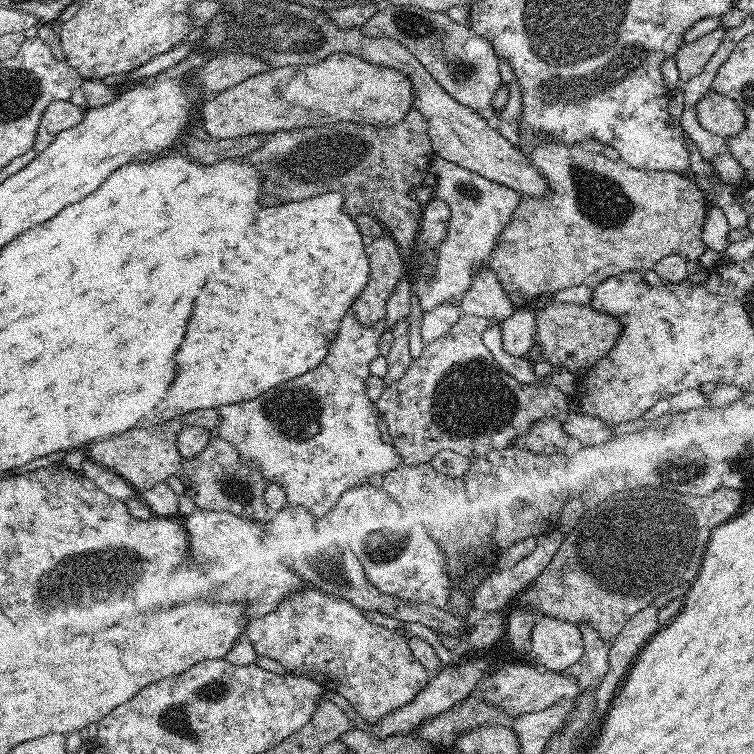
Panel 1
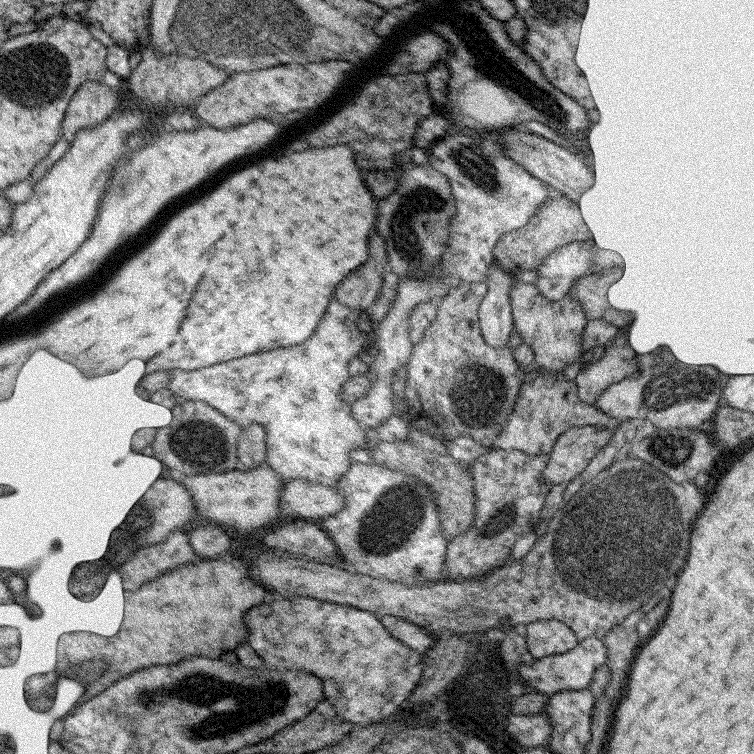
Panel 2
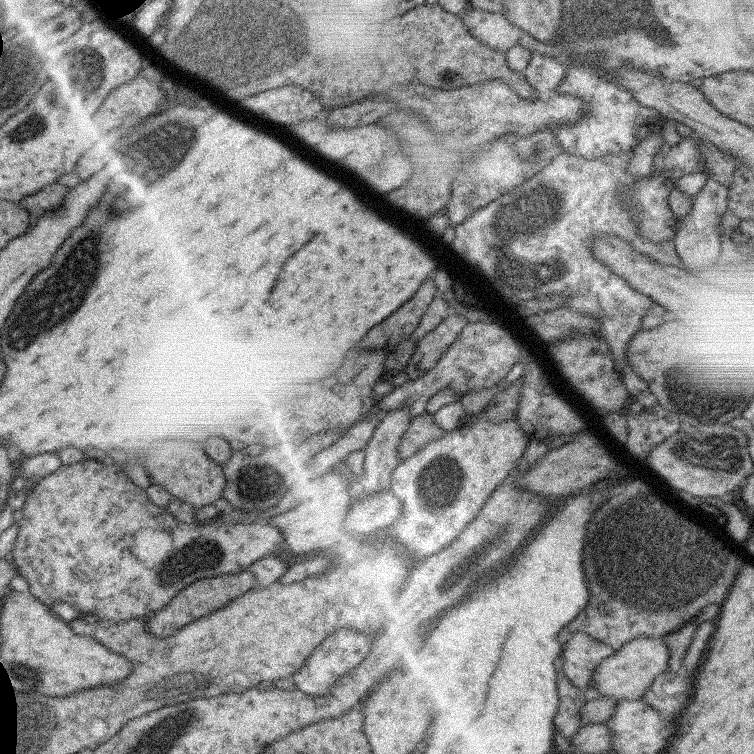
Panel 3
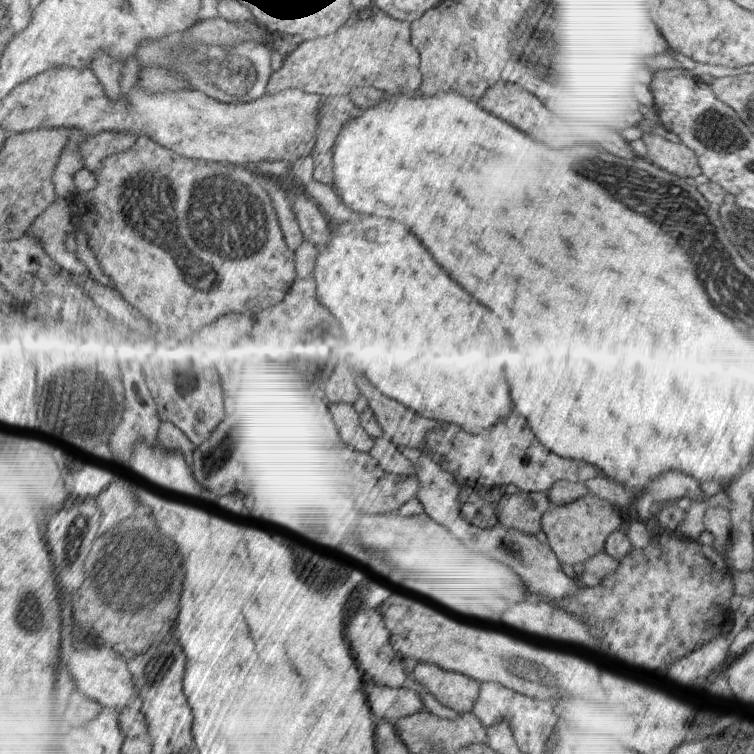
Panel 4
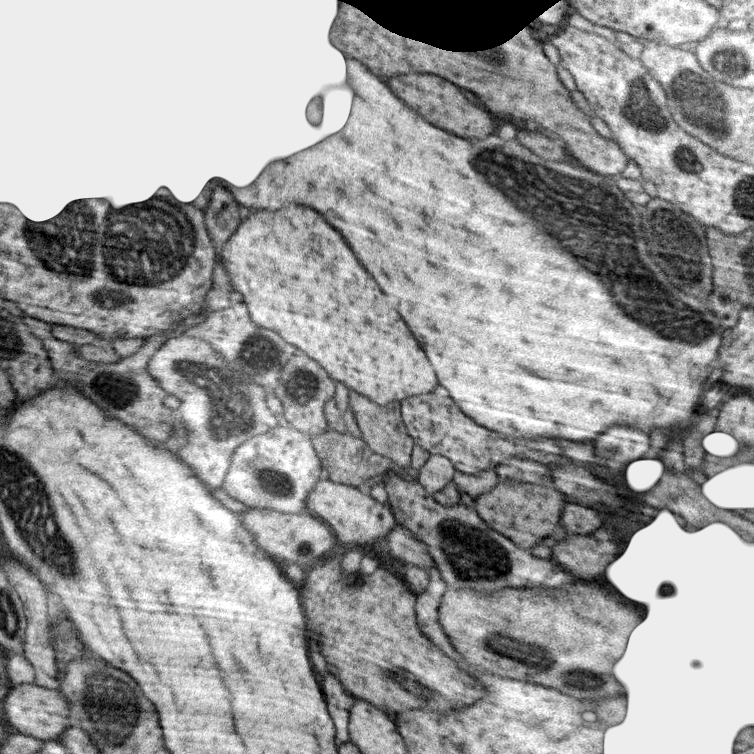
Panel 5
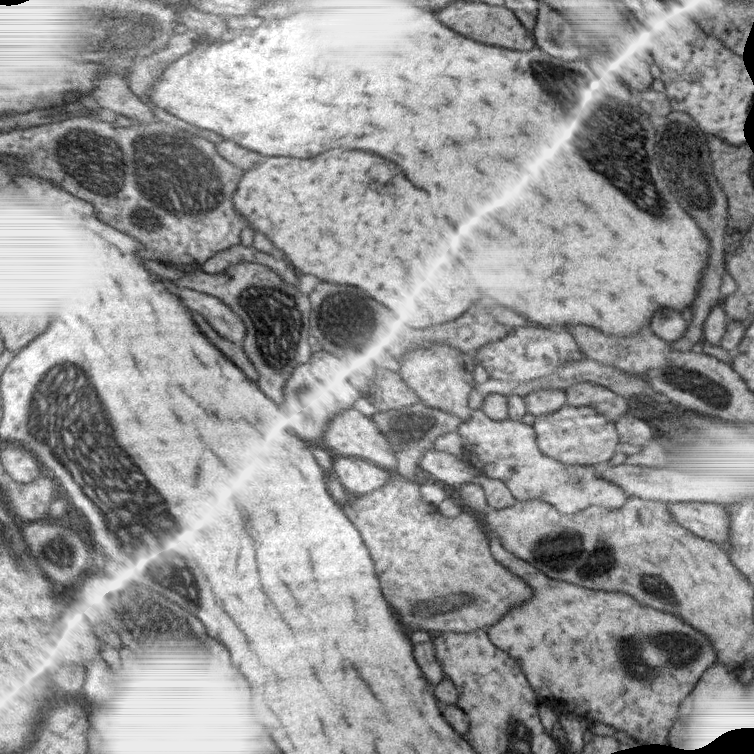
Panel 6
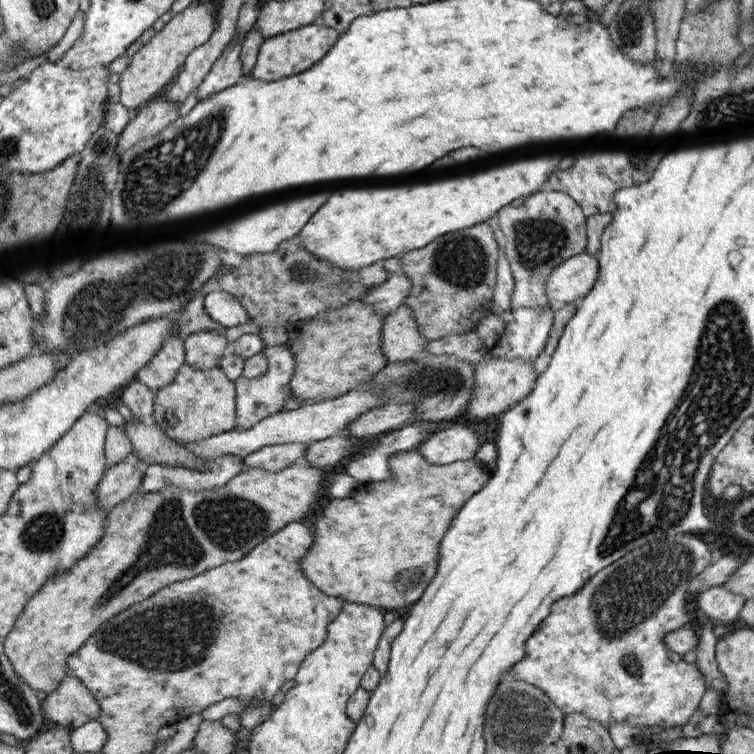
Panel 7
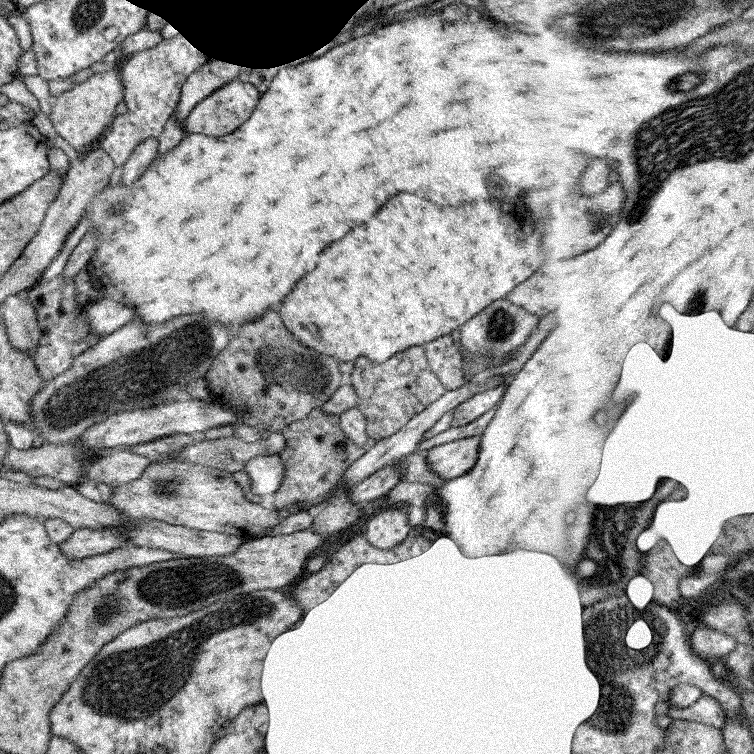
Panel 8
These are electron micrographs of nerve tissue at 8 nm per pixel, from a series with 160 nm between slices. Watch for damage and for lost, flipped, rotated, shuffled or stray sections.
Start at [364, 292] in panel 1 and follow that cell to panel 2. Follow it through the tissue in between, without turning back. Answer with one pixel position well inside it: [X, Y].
[357, 292]

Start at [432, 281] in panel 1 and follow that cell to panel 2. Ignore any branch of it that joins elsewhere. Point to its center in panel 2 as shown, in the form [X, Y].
[494, 196]

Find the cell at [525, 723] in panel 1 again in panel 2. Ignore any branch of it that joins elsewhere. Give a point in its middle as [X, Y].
[569, 715]

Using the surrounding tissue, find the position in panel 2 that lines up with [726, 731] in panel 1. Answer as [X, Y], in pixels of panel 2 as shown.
[704, 734]

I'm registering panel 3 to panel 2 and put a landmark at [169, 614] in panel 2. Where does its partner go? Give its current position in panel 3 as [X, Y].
[214, 644]

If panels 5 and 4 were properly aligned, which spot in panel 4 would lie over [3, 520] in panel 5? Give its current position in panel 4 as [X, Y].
[107, 482]

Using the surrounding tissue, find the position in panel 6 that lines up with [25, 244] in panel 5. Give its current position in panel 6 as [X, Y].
[62, 169]

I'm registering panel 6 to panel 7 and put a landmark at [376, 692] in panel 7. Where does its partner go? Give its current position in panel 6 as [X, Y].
[436, 720]

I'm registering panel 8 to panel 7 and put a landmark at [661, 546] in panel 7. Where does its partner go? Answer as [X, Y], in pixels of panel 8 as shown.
[626, 606]

